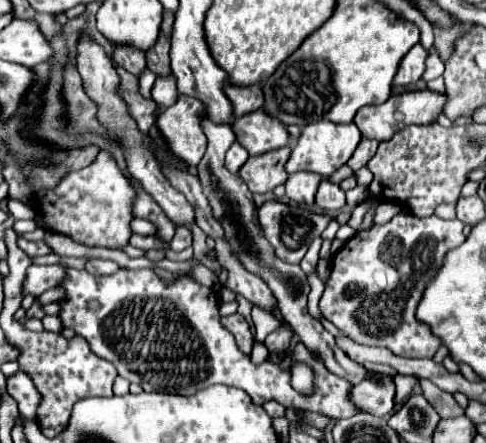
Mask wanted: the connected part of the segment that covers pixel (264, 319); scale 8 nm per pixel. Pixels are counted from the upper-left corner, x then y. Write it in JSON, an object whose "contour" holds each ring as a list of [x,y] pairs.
{"contour":[[[252,307],[252,321],[254,321],[254,325],[256,325],[256,341],[258,343],[264,343],[264,339],[274,331],[274,329],[278,329],[280,327],[280,321],[274,317],[274,315],[270,315],[268,311],[264,311],[264,309],[260,309],[260,307]]]}

